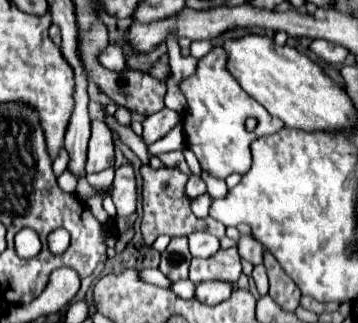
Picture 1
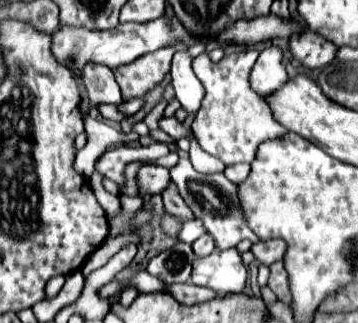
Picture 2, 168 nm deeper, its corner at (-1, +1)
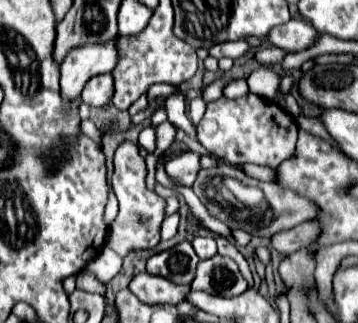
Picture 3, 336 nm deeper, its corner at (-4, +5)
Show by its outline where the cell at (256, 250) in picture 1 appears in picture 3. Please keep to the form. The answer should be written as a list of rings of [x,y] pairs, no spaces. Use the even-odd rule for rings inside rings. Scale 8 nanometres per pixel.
[[[306,221],[292,229],[276,233],[272,237],[272,247],[282,255],[290,255],[290,253],[310,245],[312,241],[316,241],[318,233],[320,233],[320,225],[316,221]]]

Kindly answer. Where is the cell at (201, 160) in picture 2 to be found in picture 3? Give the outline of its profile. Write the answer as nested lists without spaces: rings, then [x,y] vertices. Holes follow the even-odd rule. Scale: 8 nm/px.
[[[172,93],[166,101],[166,111],[168,111],[168,121],[182,129],[190,139],[196,139],[196,127],[194,123],[188,119],[186,115],[186,103],[184,103],[184,95],[182,93]]]

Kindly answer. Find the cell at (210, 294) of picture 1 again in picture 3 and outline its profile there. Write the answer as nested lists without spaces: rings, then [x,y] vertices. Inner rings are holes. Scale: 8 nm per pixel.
[[[138,273],[128,289],[144,303],[182,303],[190,293],[190,285],[176,285],[170,279],[152,273]]]

